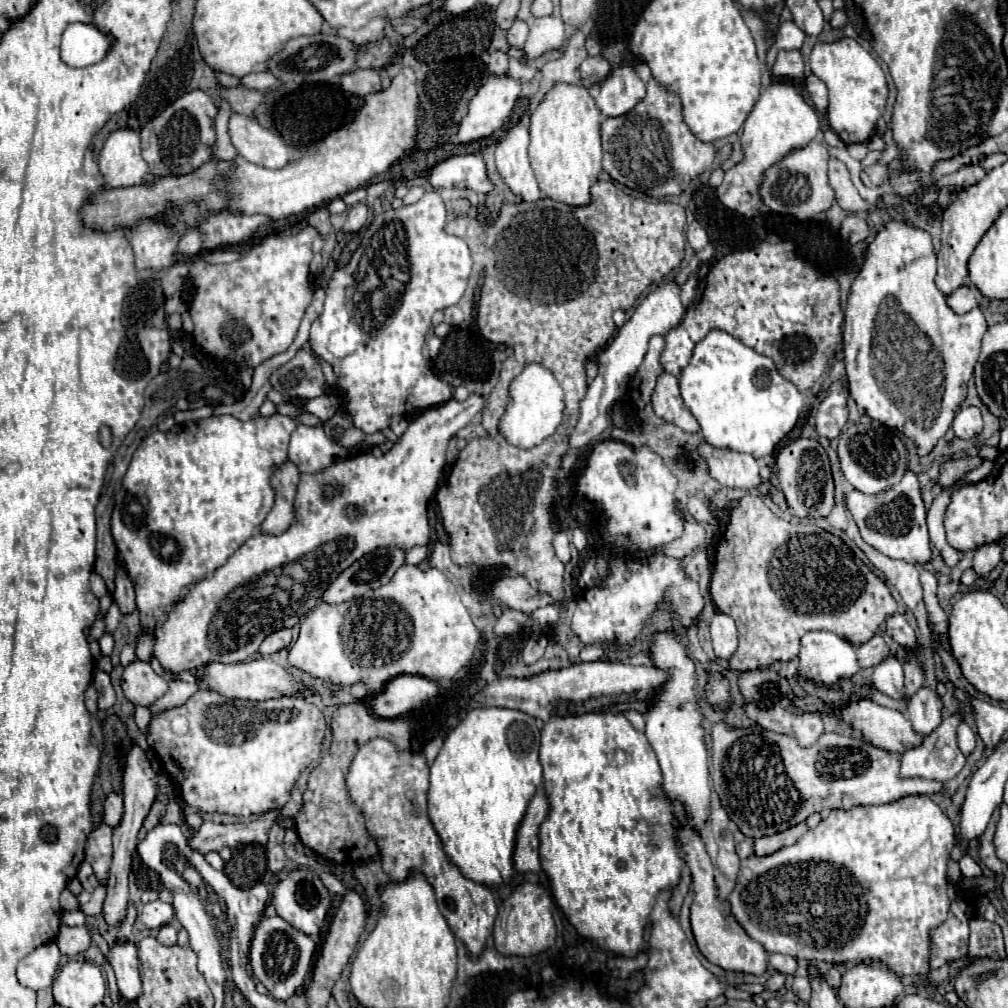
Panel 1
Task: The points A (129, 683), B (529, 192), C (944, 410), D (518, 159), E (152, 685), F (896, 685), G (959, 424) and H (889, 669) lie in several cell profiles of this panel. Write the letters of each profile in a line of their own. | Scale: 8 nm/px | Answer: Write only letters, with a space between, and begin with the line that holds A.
A E
B D
C
F H
G

